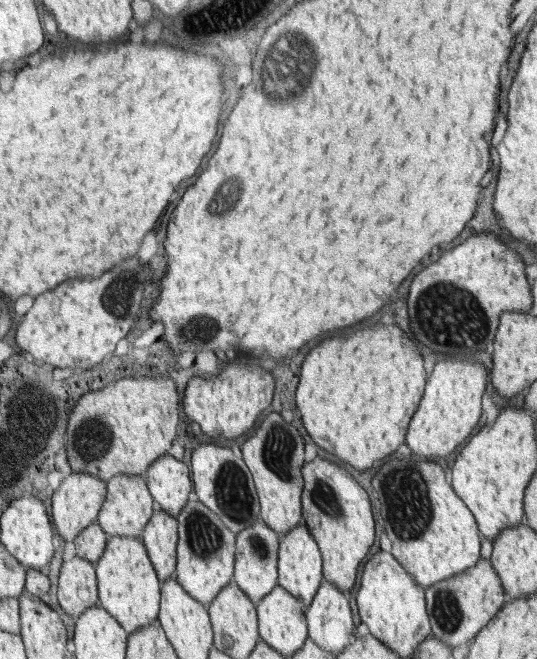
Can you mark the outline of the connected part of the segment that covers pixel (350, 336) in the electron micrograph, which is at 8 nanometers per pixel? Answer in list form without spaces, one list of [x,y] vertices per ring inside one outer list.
[[[374,324],[366,328],[366,332],[364,328],[348,328],[342,338],[332,336],[316,344],[302,362],[296,402],[302,412],[302,422],[313,441],[320,448],[336,454],[340,460],[350,462],[354,468],[364,470],[374,466],[374,460],[382,460],[396,452],[404,434],[407,434],[408,422],[418,409],[425,386],[426,368],[418,346],[396,324]]]

